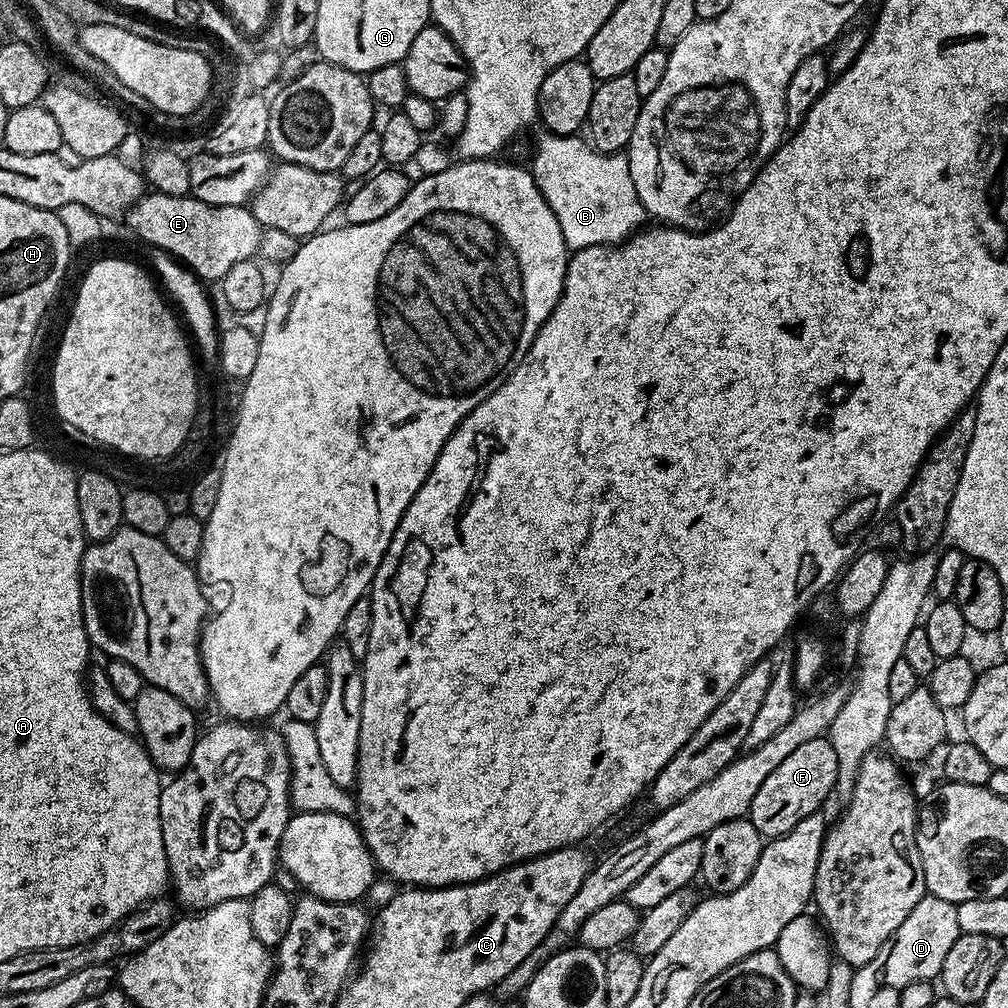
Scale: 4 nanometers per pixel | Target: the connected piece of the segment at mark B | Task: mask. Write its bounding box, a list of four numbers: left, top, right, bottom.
[530,134,646,250]

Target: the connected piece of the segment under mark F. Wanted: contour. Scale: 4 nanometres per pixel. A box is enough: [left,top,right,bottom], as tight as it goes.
[747,740,842,838]

